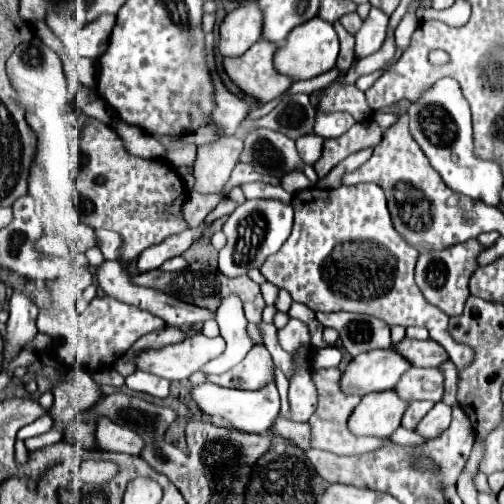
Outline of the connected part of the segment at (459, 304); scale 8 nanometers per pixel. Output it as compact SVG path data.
M476 238L468 240L468 242L460 242L456 246L448 246L444 250L436 250L436 252L424 252L418 258L416 264L416 284L422 290L424 298L428 302L432 302L434 306L438 306L442 312L446 312L448 316L458 316L464 310L464 302L470 296L468 290L468 282L472 272L476 272L478 264L478 256L486 250L486 246L482 246Z

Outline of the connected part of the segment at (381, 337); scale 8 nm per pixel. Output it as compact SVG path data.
M318 312L316 318L322 326L330 326L340 332L342 344L352 356L390 346L390 326L386 322L380 322L380 318L352 312Z

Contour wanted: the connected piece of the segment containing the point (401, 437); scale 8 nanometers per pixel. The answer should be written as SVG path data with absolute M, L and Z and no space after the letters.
M402 426L396 430L396 434L390 436L390 440L392 440L394 444L400 444L400 446L422 446L422 444L428 442L428 438L420 438L420 434L416 436L414 432L408 432L408 430L402 428Z

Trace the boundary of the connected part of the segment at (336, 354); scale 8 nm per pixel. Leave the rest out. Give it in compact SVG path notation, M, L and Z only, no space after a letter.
M328 347L326 350L316 350L312 357L311 366L314 370L337 367L342 359L342 352L337 347Z

